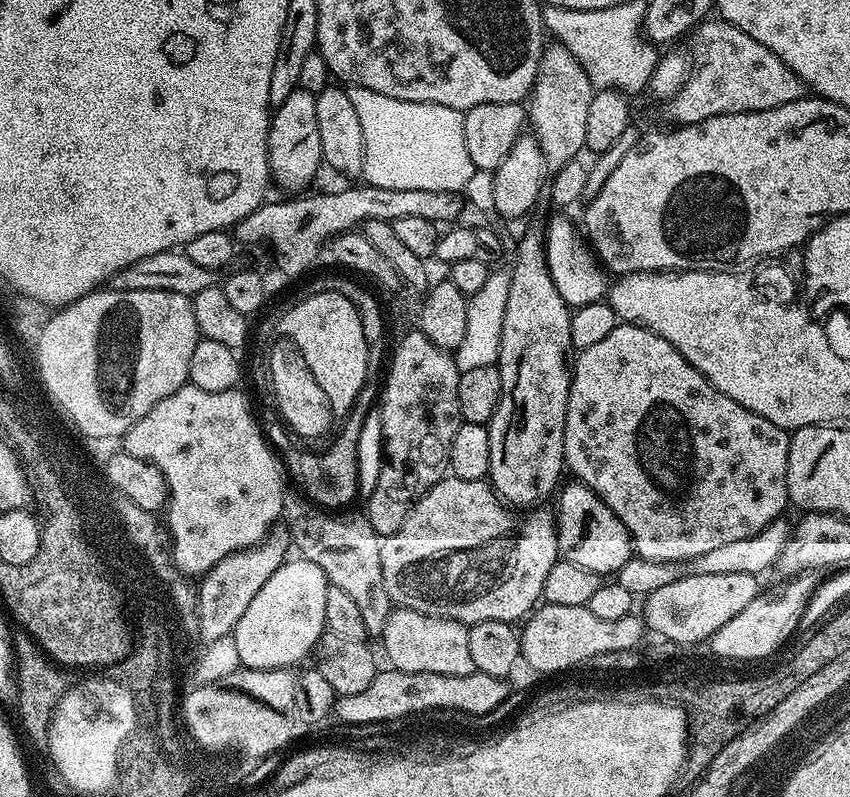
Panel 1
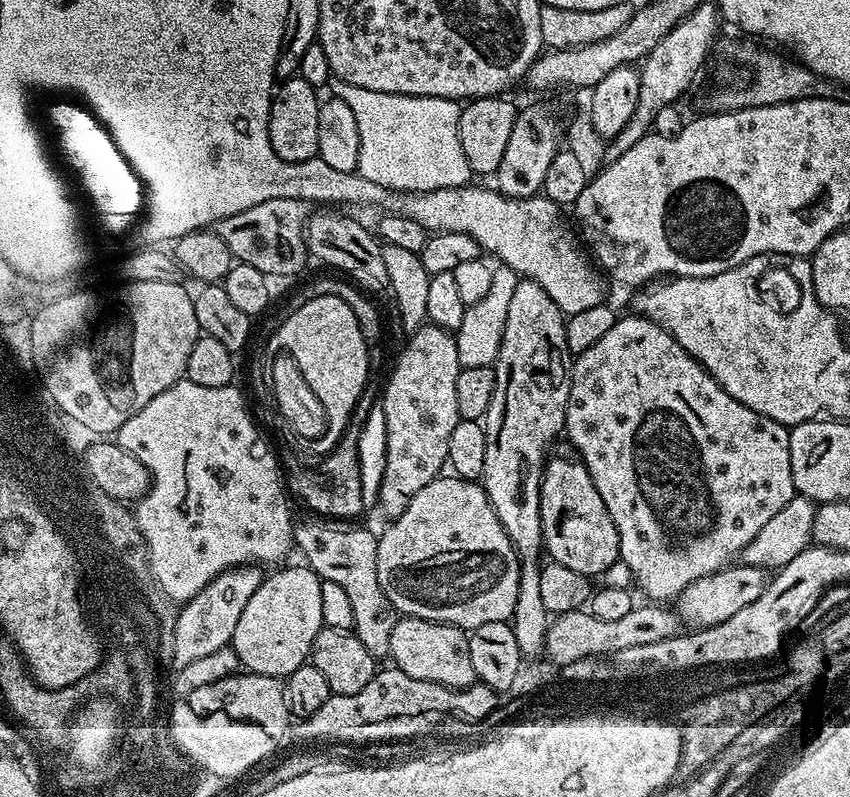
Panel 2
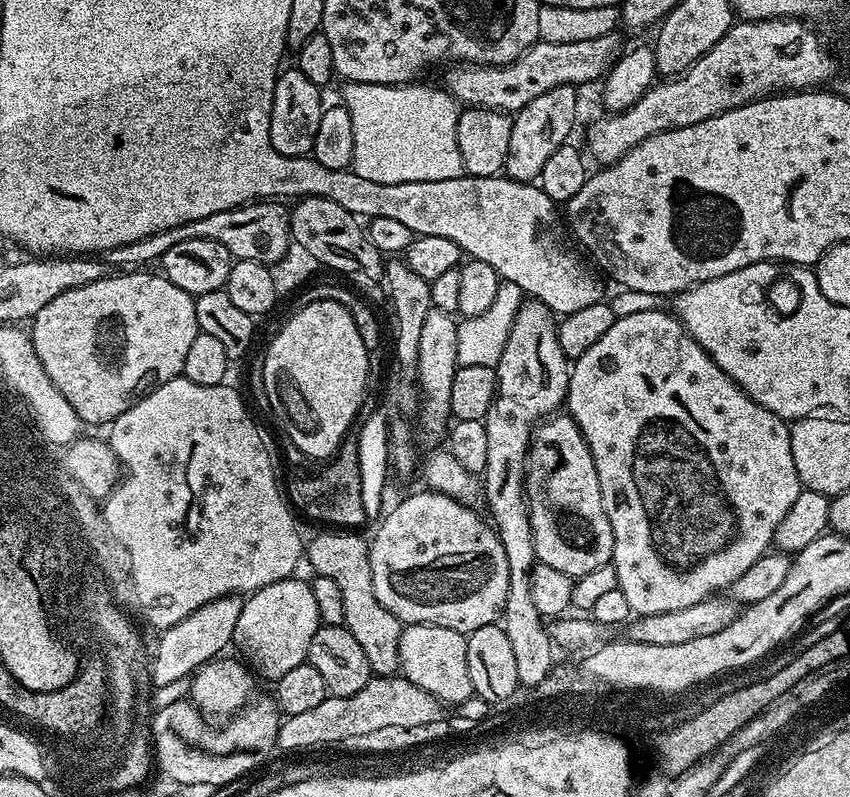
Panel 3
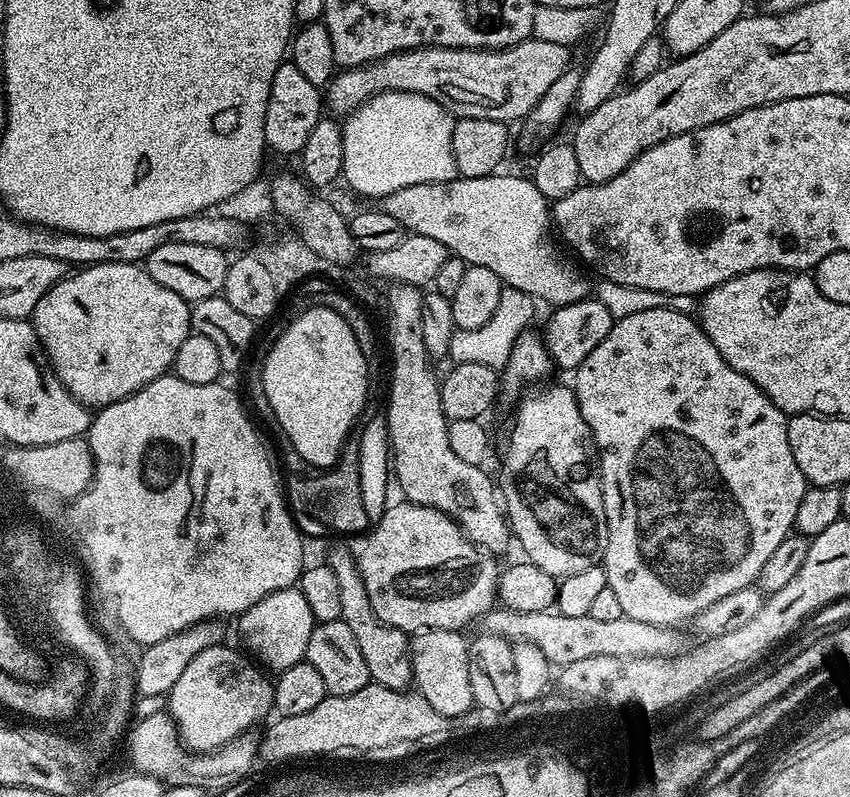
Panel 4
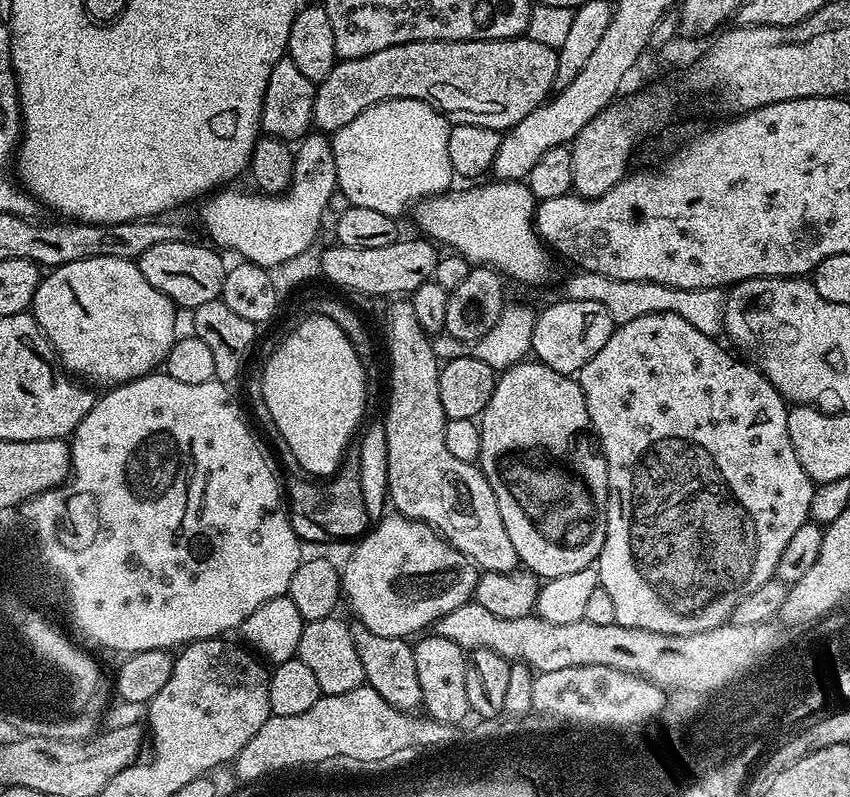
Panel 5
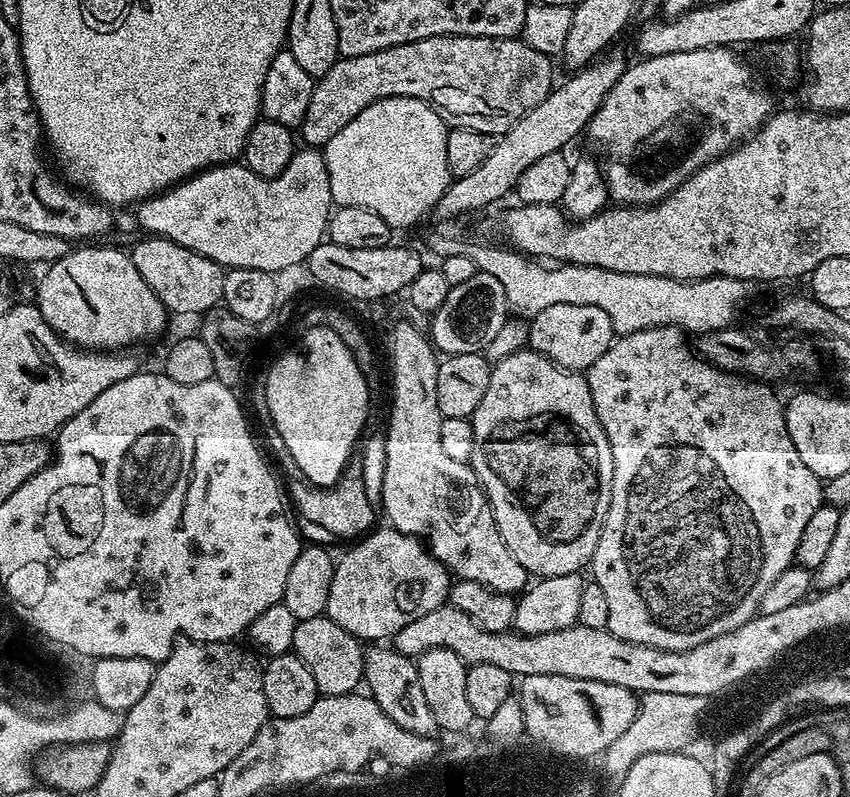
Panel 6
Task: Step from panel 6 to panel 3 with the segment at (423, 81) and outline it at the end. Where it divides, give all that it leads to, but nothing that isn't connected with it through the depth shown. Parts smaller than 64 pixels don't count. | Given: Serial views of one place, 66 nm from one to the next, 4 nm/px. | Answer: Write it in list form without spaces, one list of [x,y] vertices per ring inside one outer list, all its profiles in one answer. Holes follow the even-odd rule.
[[[611,32],[602,38],[590,38],[586,42],[546,42],[540,40],[531,44],[520,57],[509,64],[449,67],[452,69],[445,74],[442,87],[461,105],[515,114],[522,110],[522,106],[526,106],[526,102],[534,102],[534,98],[539,98],[541,94],[546,94],[563,84],[583,86],[583,84],[592,84],[597,79],[596,84],[597,81],[607,75],[613,64],[622,55],[622,47],[620,48],[618,37],[619,35],[616,32]]]

